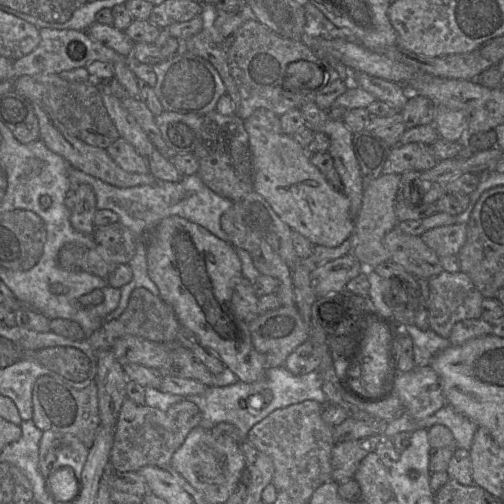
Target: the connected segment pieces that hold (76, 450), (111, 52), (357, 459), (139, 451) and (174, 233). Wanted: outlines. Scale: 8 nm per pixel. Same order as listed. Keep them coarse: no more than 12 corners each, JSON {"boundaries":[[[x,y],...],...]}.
{"boundaries":[[[44,431],[39,471],[69,467],[80,483],[89,449],[72,434]],[[40,28],[12,79],[59,74],[93,61],[140,63],[87,31]],[[372,435],[335,444],[332,480],[354,479],[361,461],[382,438]],[[126,398],[115,427],[114,472],[170,467],[202,413]],[[180,216],[146,233],[148,275],[239,381],[266,371],[234,313],[236,248]]]}

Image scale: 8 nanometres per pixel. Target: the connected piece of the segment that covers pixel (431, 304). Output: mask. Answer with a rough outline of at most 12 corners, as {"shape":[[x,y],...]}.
{"shape":[[443,270],[429,279],[429,327],[449,338],[479,319],[484,297],[470,277]]}

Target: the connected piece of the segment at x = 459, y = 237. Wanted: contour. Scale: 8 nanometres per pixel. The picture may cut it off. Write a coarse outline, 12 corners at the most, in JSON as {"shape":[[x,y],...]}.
{"shape":[[467,225],[436,227],[420,237],[439,257],[458,255]]}

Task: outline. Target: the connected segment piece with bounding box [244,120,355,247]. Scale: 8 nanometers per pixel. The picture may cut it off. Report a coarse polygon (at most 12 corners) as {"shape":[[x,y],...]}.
{"shape":[[247,120],[253,190],[314,246],[355,229],[350,201],[292,135]]}

